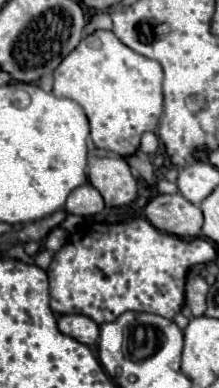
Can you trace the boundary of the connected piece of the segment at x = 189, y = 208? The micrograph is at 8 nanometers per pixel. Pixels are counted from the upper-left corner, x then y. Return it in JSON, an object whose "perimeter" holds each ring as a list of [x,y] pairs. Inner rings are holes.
{"perimeter":[[[156,195],[148,201],[144,215],[148,221],[176,237],[198,237],[202,231],[202,211],[184,195]]]}

